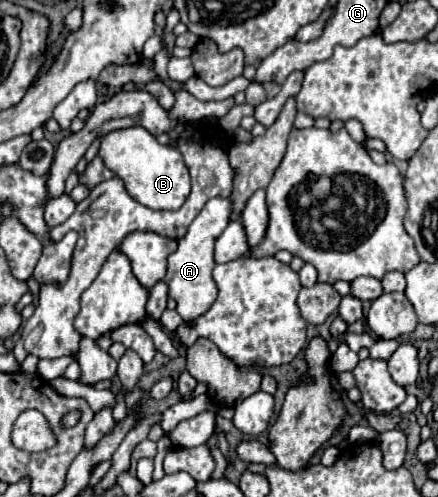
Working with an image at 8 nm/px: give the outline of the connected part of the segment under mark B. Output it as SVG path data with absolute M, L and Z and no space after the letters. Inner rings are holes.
M141 126L109 132L101 138L99 158L125 182L127 192L141 204L153 210L177 210L183 206L191 192L189 170L183 164L183 156L175 146L163 146L153 134Z

